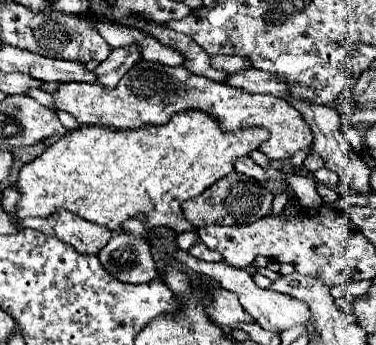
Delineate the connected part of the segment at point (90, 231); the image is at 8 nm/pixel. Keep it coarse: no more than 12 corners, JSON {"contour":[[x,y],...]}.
{"contour":[[70,212],[26,218],[22,226],[56,236],[78,252],[98,254],[106,228]]}

